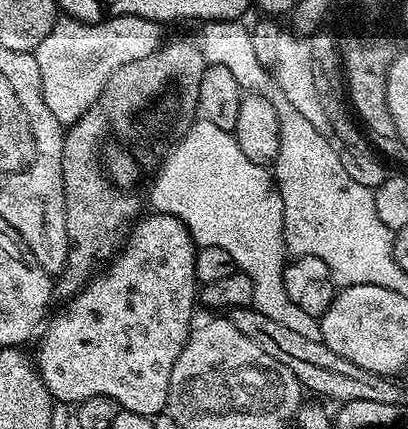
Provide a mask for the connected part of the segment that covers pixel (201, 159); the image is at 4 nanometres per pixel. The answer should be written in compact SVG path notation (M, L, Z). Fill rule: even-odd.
M203 118L197 119L187 136L173 148L176 149L169 154L152 184L153 209L179 218L200 248L222 246L222 250L234 258L237 269L254 282L254 307L266 314L266 318L287 326L289 330L298 330L298 334L305 338L319 340L319 319L302 310L299 299L288 293L288 284L284 281L284 207L273 173L265 165L250 162L250 158L242 154L242 146L238 146L233 133L219 129L214 122Z

